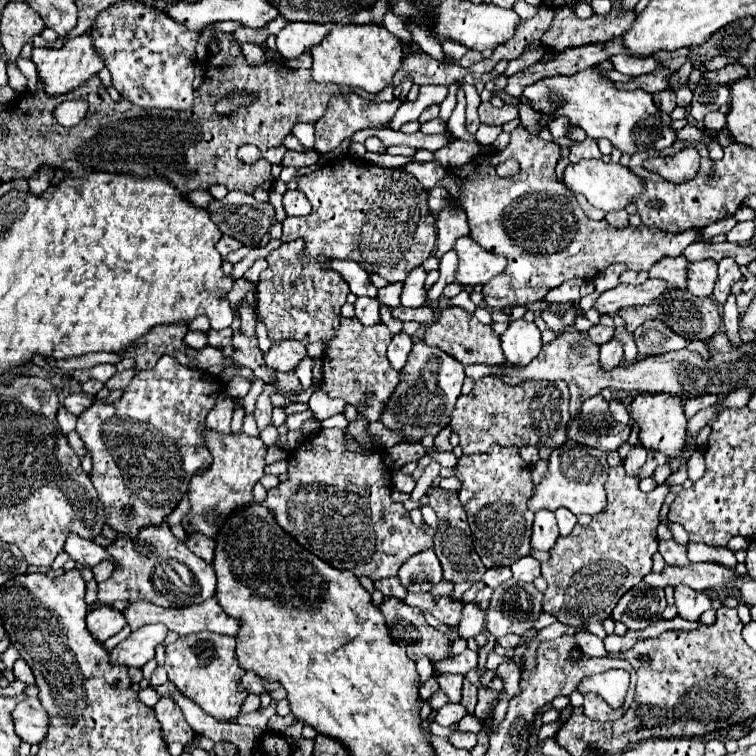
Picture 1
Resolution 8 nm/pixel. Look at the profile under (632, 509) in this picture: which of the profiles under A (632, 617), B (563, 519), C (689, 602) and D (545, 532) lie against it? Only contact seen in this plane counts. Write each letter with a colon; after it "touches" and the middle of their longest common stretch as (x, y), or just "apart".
A: touches (623, 595)
B: touches (569, 533)
C: apart
D: touches (554, 543)

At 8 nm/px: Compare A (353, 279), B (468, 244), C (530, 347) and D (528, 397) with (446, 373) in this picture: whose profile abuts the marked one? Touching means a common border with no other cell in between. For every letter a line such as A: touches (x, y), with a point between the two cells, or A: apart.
A: apart
B: apart
C: apart
D: touches (452, 410)

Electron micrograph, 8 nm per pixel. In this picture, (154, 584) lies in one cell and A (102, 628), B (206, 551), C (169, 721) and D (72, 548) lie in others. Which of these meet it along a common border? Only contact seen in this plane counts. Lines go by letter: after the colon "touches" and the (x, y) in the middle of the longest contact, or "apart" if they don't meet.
A: touches (103, 603)
B: touches (197, 555)
C: apart
D: touches (113, 558)

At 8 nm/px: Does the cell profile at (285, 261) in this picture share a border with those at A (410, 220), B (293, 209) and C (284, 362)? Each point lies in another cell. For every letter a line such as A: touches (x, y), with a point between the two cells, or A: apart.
A: touches (303, 247)
B: apart
C: touches (290, 340)

